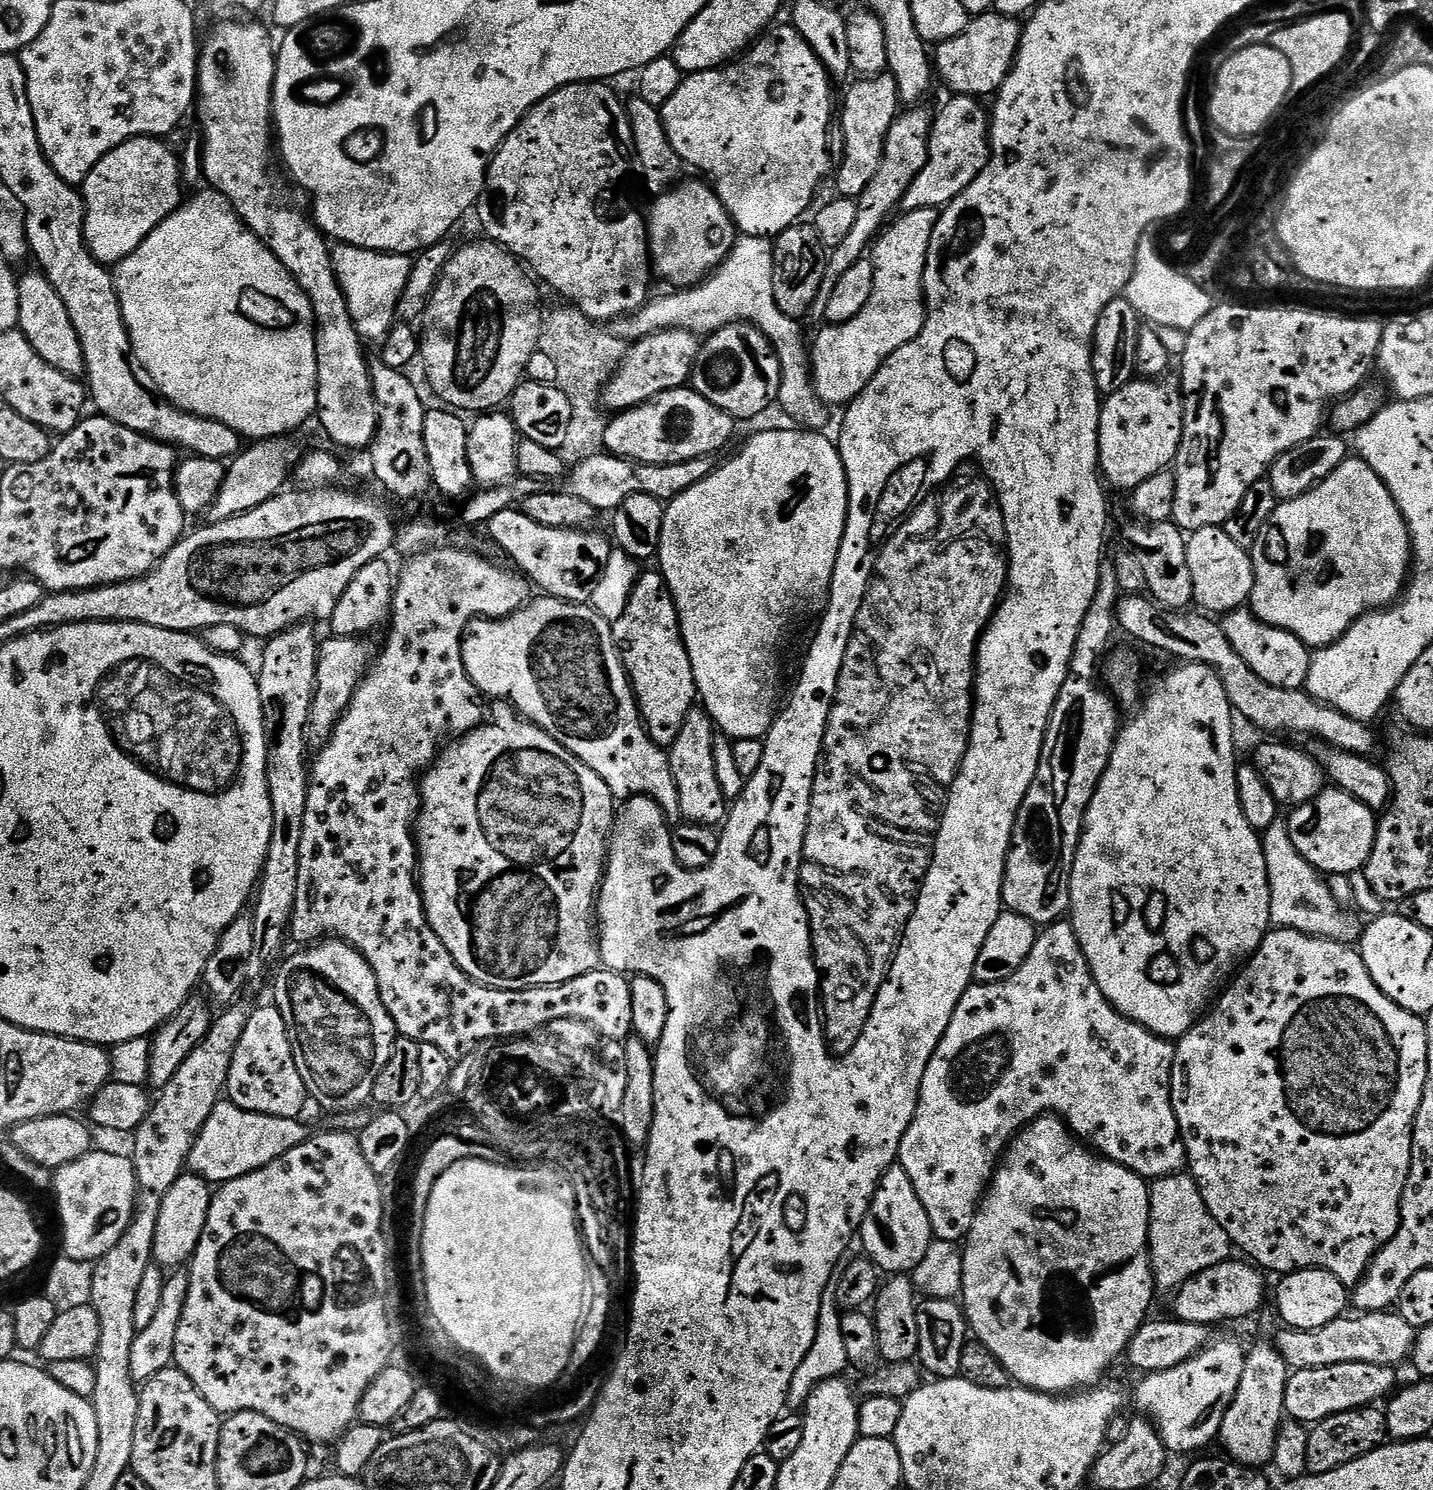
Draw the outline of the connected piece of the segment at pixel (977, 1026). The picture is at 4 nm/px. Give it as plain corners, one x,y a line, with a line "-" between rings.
1053,922
1047,925
1037,935
1034,950
1030,950
1026,962
1022,962
1022,966
1018,966
1018,970
1010,974
1010,978
993,984
973,983
964,991
950,1018
950,1026
946,1026
946,1034
938,1042
926,1066
916,1116
910,1122
900,1143
898,1163
904,1167
906,1174
910,1174
910,1182
914,1182
914,1190
918,1190
918,1198
922,1206
926,1206
933,1237
953,1242
963,1241
967,1237
972,1229
972,1223
976,1220
976,1210
998,1167
998,1161
1003,1157
1010,1141
1036,1117
1045,1114
1055,1114
1061,1117
1073,1133
1081,1141
1091,1145
1099,1155
1112,1160
1115,1164
1126,1166
1130,1171
1137,1172
1149,1181
1158,1180
1162,1176
1183,1173
1188,1162
1188,1155
1186,1146
1180,1139
1178,1118
1174,1114
1172,1105
1172,1067
1175,1057
1176,1050
1171,1039
1156,1036
1138,1022
1126,1018
1104,997
1102,990
1098,990
1098,982
1094,982
1092,971
1082,954
1082,946
1074,934
1071,923

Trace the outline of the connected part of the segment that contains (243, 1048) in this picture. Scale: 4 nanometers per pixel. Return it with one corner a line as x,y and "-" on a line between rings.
253,1007
250,1018
246,1022
246,1030
242,1030
242,1038
238,1038
238,1050
234,1050
234,1062
230,1062
228,1087
226,1096
242,1110
250,1110
258,1114
270,1114
278,1118
297,1118
306,1101
306,1085
298,1070
296,1051
292,1049
292,1034
288,1031
288,1023
279,1008

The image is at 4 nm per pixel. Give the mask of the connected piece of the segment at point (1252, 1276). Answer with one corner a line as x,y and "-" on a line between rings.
1229,1258
1210,1266
1181,1284
1176,1296
1175,1319
1215,1326
1223,1320
1240,1320
1252,1316
1264,1300
1265,1273
1247,1259

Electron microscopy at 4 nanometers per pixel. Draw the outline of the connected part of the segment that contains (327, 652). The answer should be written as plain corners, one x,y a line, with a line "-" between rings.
329,635
328,641
320,644
320,658
318,660
318,670
316,671
316,690
312,699
312,709
308,715
308,739
313,749
319,750
328,745
328,739
332,737
332,731
342,718
342,714
350,706
358,686
370,671
370,660
368,664
368,644
363,635
337,636

